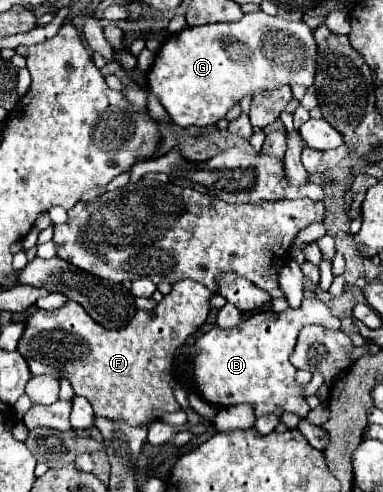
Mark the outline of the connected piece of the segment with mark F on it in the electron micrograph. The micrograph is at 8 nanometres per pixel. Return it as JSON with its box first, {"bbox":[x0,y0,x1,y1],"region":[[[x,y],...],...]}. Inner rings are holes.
{"bbox":[17,280,211,426],"region":[[[181,280],[155,310],[137,310],[121,330],[107,330],[97,324],[81,304],[67,302],[57,312],[35,312],[25,326],[17,350],[27,360],[33,376],[47,374],[69,378],[77,396],[91,402],[95,416],[125,420],[129,426],[151,424],[181,406],[175,400],[173,360],[185,340],[207,320],[211,292],[193,280]]]}

